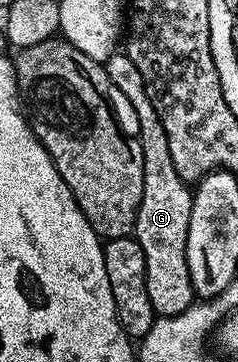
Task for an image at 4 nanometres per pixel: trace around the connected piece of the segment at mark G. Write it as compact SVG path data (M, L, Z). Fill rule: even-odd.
M117 52L108 57L103 67L108 74L111 89L115 93L117 90L128 101L129 108L136 113L136 126L140 129L138 141L142 148L144 179L142 180L142 204L138 204L134 237L138 240L138 244L142 244L142 256L146 256L146 292L149 293L150 304L156 309L159 317L177 316L178 313L185 312L186 308L190 308L194 301L190 268L186 264L186 240L190 232L192 190L189 183L184 182L182 176L178 176L178 168L174 168L174 160L170 157L170 144L166 140L166 128L162 128L162 120L154 104L150 104L150 96L146 96L146 84L134 60L130 60L127 52Z

